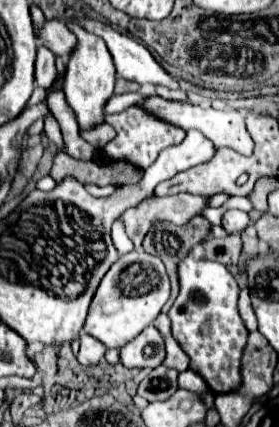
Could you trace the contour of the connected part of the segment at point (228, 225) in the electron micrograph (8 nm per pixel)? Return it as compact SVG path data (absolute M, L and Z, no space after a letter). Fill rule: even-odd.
M229 209L223 213L221 217L221 227L227 233L235 233L235 231L243 231L249 225L249 215L245 211L239 209Z

